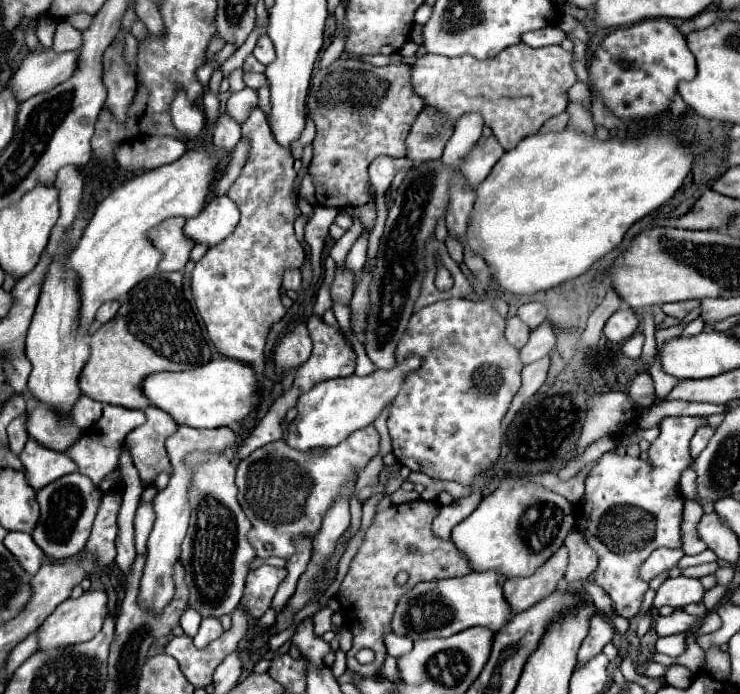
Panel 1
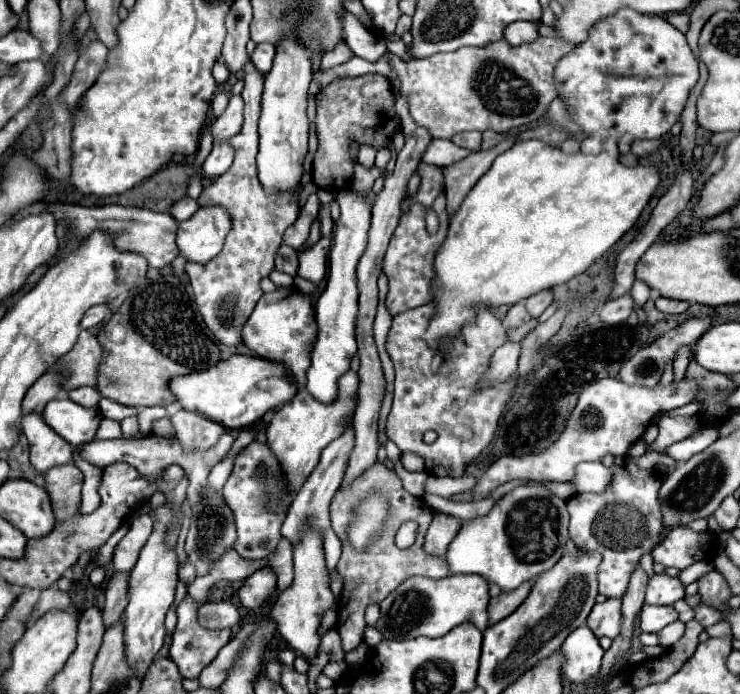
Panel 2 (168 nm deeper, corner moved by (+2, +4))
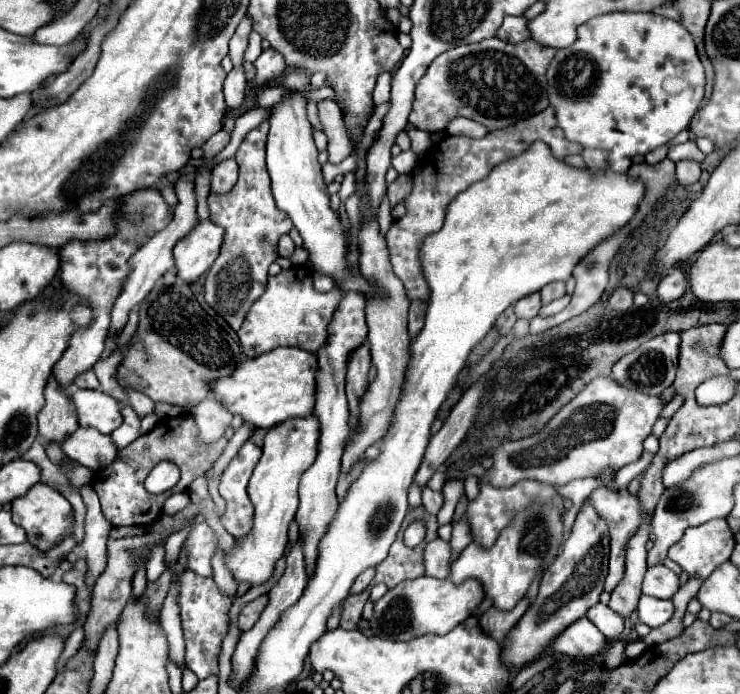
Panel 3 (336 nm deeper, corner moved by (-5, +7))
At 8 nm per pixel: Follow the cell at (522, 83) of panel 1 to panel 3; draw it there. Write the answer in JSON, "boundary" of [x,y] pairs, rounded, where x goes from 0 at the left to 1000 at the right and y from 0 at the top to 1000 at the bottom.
{"boundary":[[[674,55],[604,72],[582,89],[577,107],[564,118],[553,179],[591,190],[601,187],[609,170],[626,167],[650,176],[658,187],[674,187],[728,164],[742,153],[736,104],[747,78],[747,69],[728,66],[720,58],[688,63]]]}

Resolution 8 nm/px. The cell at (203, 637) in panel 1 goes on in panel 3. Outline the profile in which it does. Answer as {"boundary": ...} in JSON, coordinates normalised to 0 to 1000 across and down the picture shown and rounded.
{"boundary":[[[355,856],[355,859],[350,859],[347,865],[336,867],[336,870],[326,879],[326,885],[323,885],[323,905],[326,905],[326,908],[339,908],[342,899],[347,896],[347,890],[353,888],[353,882],[358,879],[361,867],[364,867],[364,859],[361,859],[361,856]]]}

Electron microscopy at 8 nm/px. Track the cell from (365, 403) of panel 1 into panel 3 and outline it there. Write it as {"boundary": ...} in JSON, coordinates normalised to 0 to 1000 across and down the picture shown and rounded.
{"boundary":[[[423,597],[415,602],[385,605],[369,614],[358,625],[355,657],[345,671],[334,700],[336,718],[345,732],[339,769],[318,775],[318,784],[304,798],[304,816],[315,827],[315,836],[320,841],[350,844],[366,833],[372,821],[372,810],[385,795],[388,761],[391,752],[399,746],[404,729],[404,712],[401,712],[404,689],[426,666],[428,637],[431,637],[431,605]]]}

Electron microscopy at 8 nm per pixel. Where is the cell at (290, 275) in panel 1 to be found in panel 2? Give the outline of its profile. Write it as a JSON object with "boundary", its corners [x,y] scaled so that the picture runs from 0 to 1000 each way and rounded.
{"boundary":[[[381,353],[376,362],[376,373],[373,373],[373,390],[400,399],[400,393],[403,393],[403,362],[389,356],[389,353]]]}

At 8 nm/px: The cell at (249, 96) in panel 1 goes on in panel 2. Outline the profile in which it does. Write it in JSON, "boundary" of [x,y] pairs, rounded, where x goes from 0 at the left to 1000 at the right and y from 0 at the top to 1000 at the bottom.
{"boundary":[[[311,137],[308,154],[292,171],[292,177],[286,180],[289,200],[311,200],[324,189],[324,183],[327,183],[327,157],[330,157],[327,140],[324,137]]]}

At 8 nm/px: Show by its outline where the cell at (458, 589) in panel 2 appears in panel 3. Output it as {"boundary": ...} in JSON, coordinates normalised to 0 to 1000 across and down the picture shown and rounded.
{"boundary":[[[569,830],[561,836],[547,836],[528,847],[515,865],[507,867],[504,890],[499,902],[507,916],[520,922],[558,922],[572,914],[604,914],[620,896],[631,893],[653,865],[653,847],[645,836],[631,836],[615,844],[607,833],[591,836]]]}

